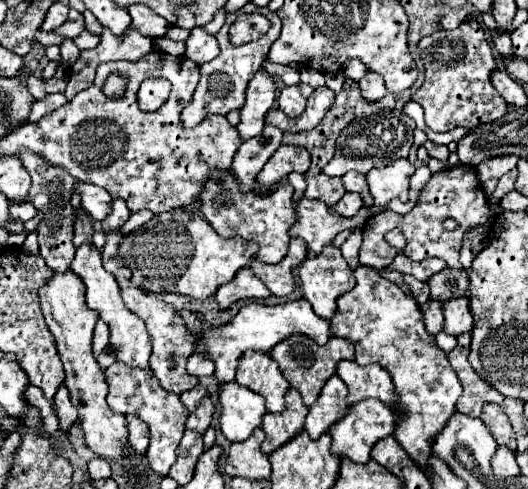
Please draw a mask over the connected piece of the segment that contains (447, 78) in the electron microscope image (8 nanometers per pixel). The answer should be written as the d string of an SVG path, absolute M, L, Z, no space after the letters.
M466 18L450 32L436 32L422 38L418 52L426 68L426 78L412 100L424 108L426 126L430 130L448 132L456 126L474 128L506 114L506 100L502 100L490 82L490 72L496 68L496 62L484 38L484 30L474 18Z

